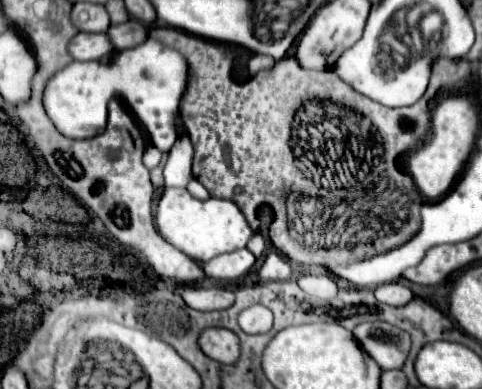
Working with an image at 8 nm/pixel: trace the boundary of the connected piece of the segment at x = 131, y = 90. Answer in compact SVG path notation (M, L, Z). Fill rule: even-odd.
M148 37L142 45L116 53L108 65L100 65L98 61L72 61L48 79L42 95L42 105L54 127L64 137L88 139L104 131L108 101L120 95L136 113L136 119L144 123L152 143L160 151L170 151L178 139L176 117L188 85L188 73L188 61L180 51Z

